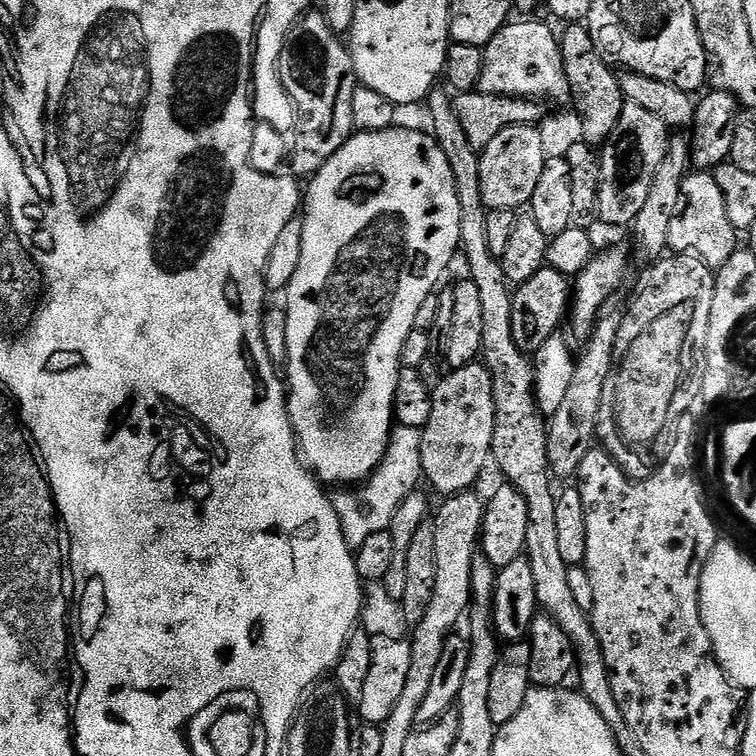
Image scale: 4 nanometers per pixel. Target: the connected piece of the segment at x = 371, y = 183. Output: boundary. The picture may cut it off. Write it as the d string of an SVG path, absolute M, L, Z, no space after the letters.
M393 126L381 132L356 132L307 181L308 188L306 184L306 199L302 204L302 256L298 270L286 289L286 371L289 376L289 380L286 380L286 412L292 418L294 440L304 463L325 486L359 485L383 462L394 431L402 346L415 329L418 306L422 306L422 302L426 302L426 298L437 291L436 283L443 278L444 271L451 266L452 259L458 256L460 248L460 207L454 170L450 170L450 162L446 162L446 154L442 154L442 146L438 146L435 136L427 131L411 132L408 128L400 127Z

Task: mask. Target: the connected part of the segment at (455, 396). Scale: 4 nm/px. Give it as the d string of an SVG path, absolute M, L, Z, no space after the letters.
M473 362L462 366L461 368L449 371L447 375L441 379L440 383L432 388L432 405L430 406L430 422L426 422L426 426L420 433L420 453L422 454L422 466L420 467L423 479L428 480L428 484L434 491L440 495L440 498L449 496L457 496L459 492L466 492L477 487L476 479L484 472L484 467L490 464L492 455L492 443L494 442L494 390L492 389L492 375L489 374L483 363Z

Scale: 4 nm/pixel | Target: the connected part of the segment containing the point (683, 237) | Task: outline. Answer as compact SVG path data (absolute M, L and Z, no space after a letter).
M692 170L682 182L684 209L670 226L668 248L677 256L689 256L713 270L720 269L738 251L736 227L726 218L726 198L718 190L715 175L708 170Z

